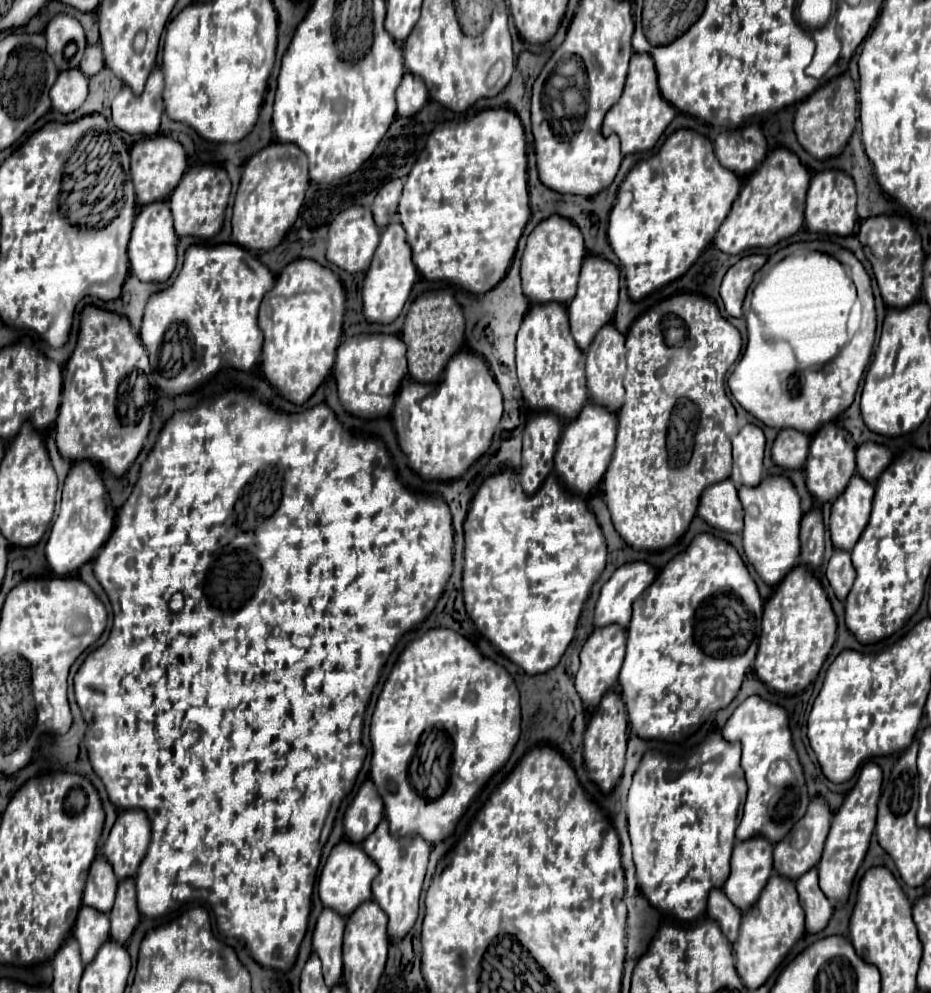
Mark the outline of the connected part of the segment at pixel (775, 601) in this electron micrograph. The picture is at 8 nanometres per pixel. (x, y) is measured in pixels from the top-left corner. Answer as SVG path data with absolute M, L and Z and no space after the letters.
M797 564L765 602L755 674L777 692L803 692L819 674L837 634L837 620L831 602L807 564Z

